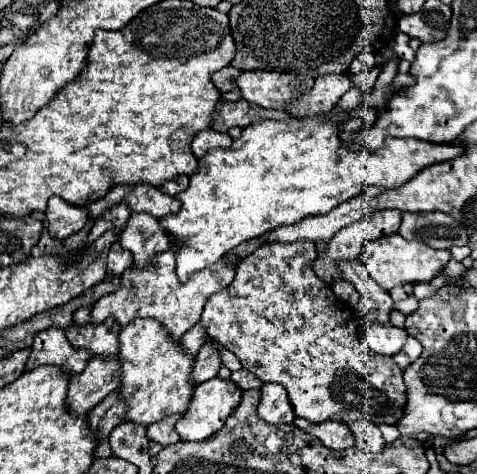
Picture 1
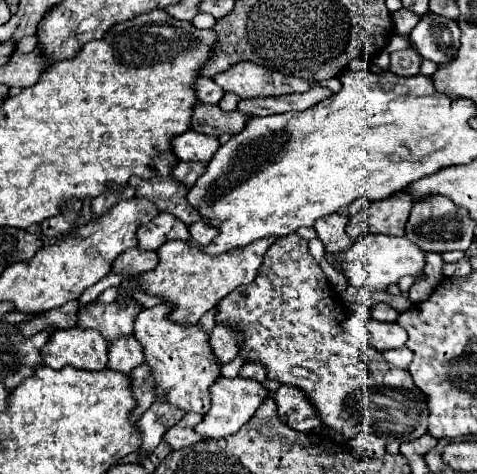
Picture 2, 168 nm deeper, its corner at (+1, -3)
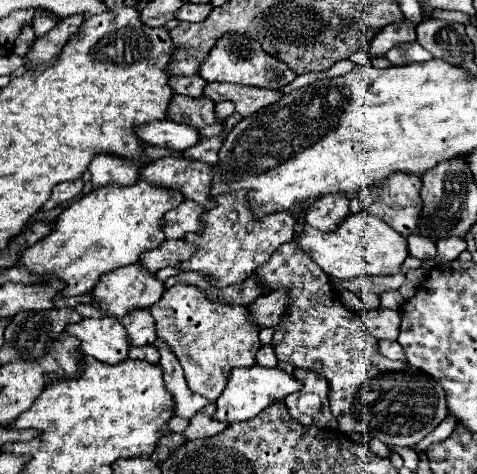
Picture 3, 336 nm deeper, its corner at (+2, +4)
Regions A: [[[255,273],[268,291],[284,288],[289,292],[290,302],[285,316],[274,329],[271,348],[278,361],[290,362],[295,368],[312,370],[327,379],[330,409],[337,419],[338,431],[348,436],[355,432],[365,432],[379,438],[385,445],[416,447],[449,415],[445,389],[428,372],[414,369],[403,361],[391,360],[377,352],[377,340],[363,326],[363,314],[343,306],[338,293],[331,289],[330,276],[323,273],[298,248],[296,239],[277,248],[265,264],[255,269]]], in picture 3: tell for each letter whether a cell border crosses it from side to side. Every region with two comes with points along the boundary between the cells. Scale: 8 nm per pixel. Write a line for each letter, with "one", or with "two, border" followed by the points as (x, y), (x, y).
A: one

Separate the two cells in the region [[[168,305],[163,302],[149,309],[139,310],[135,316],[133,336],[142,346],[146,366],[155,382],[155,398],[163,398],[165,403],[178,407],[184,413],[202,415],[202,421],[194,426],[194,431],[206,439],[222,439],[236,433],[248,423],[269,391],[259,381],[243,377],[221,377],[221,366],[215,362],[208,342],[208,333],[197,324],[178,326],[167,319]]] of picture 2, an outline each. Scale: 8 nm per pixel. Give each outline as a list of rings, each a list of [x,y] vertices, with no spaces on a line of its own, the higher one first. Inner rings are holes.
[[[163,302],[149,309],[139,310],[135,316],[133,336],[142,346],[146,366],[155,382],[155,398],[163,398],[165,403],[178,407],[184,413],[200,413],[202,416],[210,409],[209,388],[221,374],[221,366],[215,362],[208,342],[208,333],[197,324],[178,326],[167,319],[168,305]]]
[[[218,376],[216,382],[209,388],[210,409],[202,416],[202,421],[194,426],[194,431],[206,439],[222,439],[236,433],[243,425],[248,423],[254,412],[257,411],[269,391],[259,381],[244,379],[243,377],[226,378]]]

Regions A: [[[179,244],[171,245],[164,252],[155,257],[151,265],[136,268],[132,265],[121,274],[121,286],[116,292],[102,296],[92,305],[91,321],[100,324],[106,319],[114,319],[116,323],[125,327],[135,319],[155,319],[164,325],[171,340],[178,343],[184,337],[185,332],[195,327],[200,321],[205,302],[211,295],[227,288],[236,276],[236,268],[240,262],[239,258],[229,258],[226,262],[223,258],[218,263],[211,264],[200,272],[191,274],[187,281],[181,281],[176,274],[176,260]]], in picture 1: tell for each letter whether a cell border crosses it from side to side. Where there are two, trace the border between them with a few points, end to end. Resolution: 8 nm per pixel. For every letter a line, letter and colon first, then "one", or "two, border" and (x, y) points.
A: one

